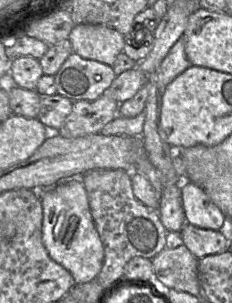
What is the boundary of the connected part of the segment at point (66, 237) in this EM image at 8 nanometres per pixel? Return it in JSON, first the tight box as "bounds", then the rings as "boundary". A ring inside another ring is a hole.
{"bounds":[39,178,104,284],"boundary":[[[70,178],[40,190],[39,197],[43,210],[42,241],[49,257],[71,273],[75,284],[95,280],[103,266],[104,248],[80,178]]]}

